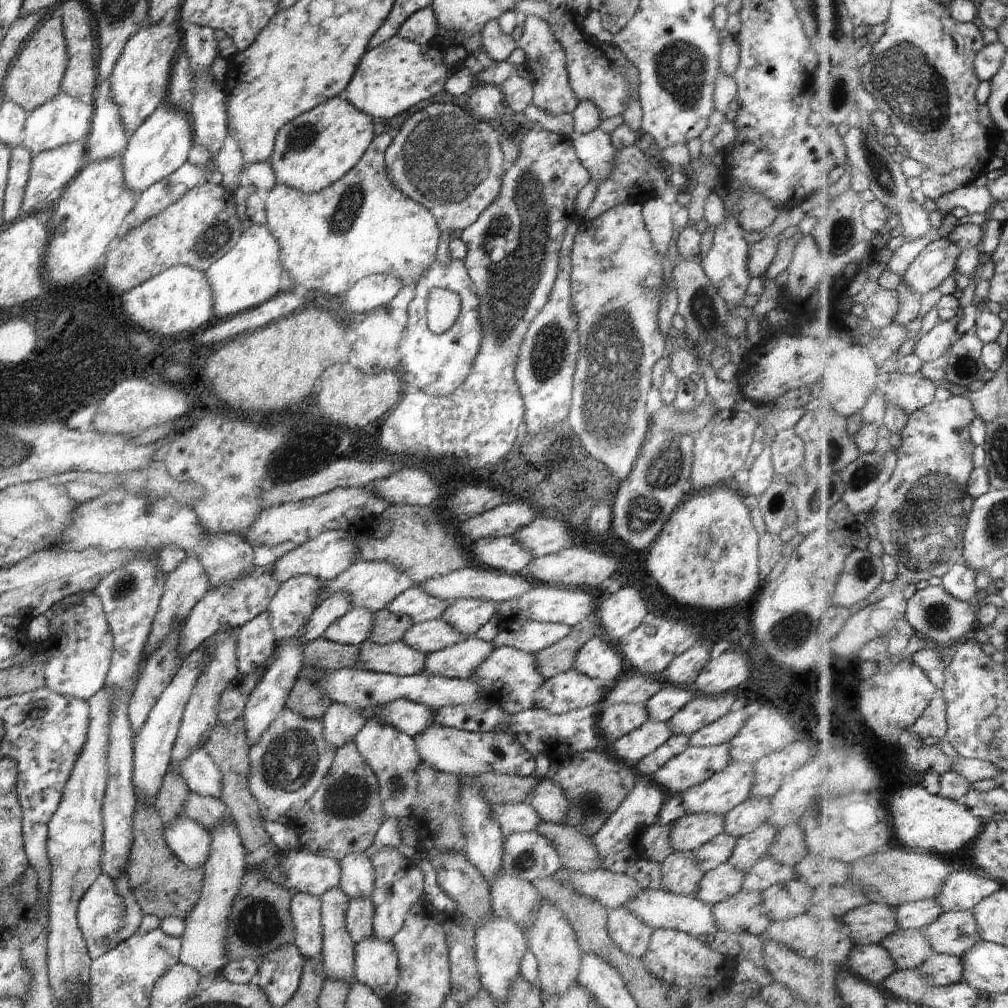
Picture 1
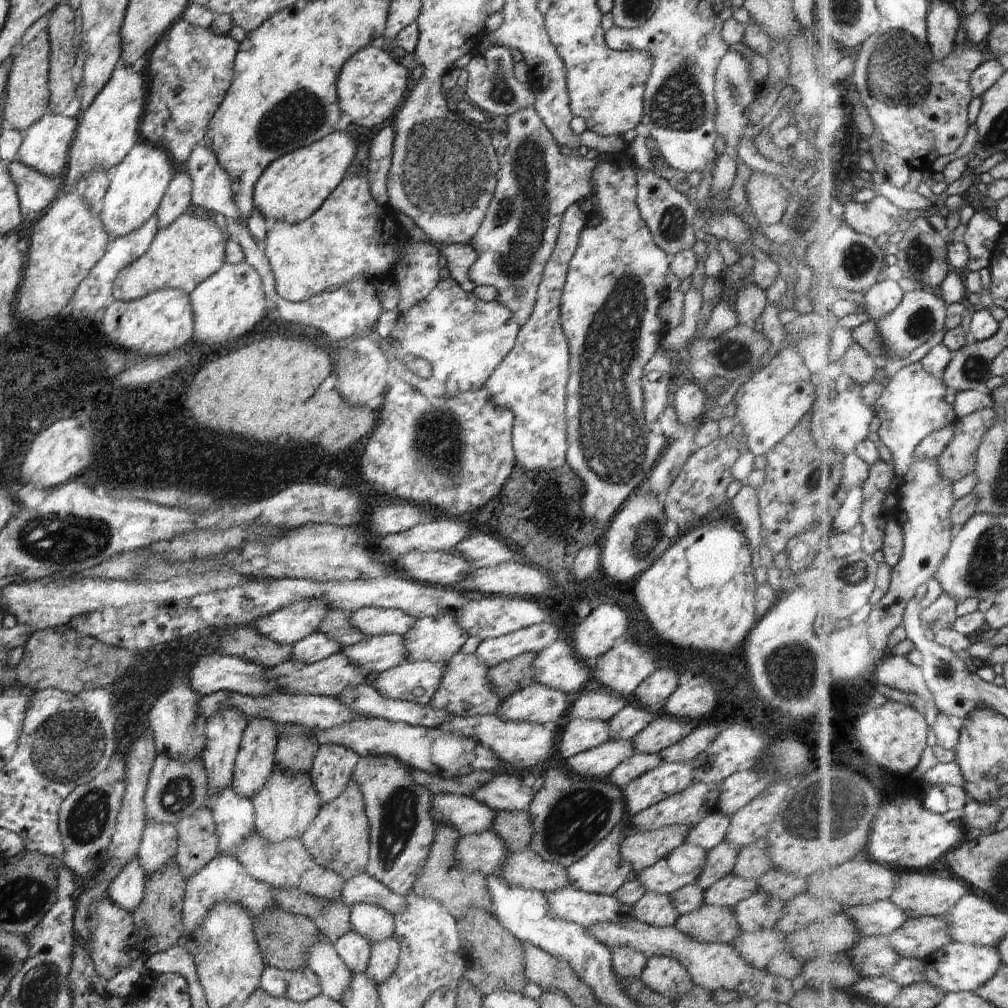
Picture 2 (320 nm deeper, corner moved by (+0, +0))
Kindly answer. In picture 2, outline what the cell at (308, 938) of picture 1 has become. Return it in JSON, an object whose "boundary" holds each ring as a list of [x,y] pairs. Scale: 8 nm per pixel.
{"boundary":[[[328,939],[314,943],[309,948],[307,962],[319,978],[321,993],[335,1001],[342,1001],[350,986],[351,970],[343,963]]]}

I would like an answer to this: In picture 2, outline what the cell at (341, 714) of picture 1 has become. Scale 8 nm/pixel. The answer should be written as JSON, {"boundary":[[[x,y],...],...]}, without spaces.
{"boundary":[[[327,744],[319,747],[308,774],[322,807],[346,790],[360,759],[357,752],[340,745]]]}

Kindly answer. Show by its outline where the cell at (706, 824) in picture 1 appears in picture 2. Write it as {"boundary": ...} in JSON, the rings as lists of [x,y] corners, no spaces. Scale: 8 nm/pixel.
{"boundary":[[[682,825],[653,831],[629,831],[619,844],[619,855],[630,864],[632,872],[638,873],[684,844],[688,831],[689,827]]]}

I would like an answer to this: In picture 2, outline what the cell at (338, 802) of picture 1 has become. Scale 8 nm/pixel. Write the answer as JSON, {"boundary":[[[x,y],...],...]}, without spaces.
{"boundary":[[[354,781],[348,783],[346,790],[337,799],[321,807],[313,823],[300,839],[316,864],[337,872],[346,880],[367,872],[369,820],[362,793]]]}

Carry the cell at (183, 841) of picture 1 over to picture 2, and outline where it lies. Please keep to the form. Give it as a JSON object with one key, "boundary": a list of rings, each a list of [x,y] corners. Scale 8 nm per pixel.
{"boundary":[[[216,855],[203,866],[194,876],[185,881],[185,895],[183,898],[183,933],[177,944],[184,947],[189,936],[197,926],[200,926],[215,903],[236,903],[247,910],[254,918],[275,906],[273,901],[273,887],[256,880],[234,857]]]}

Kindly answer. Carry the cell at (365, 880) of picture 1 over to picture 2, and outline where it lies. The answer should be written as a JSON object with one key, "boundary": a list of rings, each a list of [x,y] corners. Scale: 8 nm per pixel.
{"boundary":[[[356,903],[351,906],[351,927],[372,944],[386,940],[394,934],[393,916],[378,905]]]}

